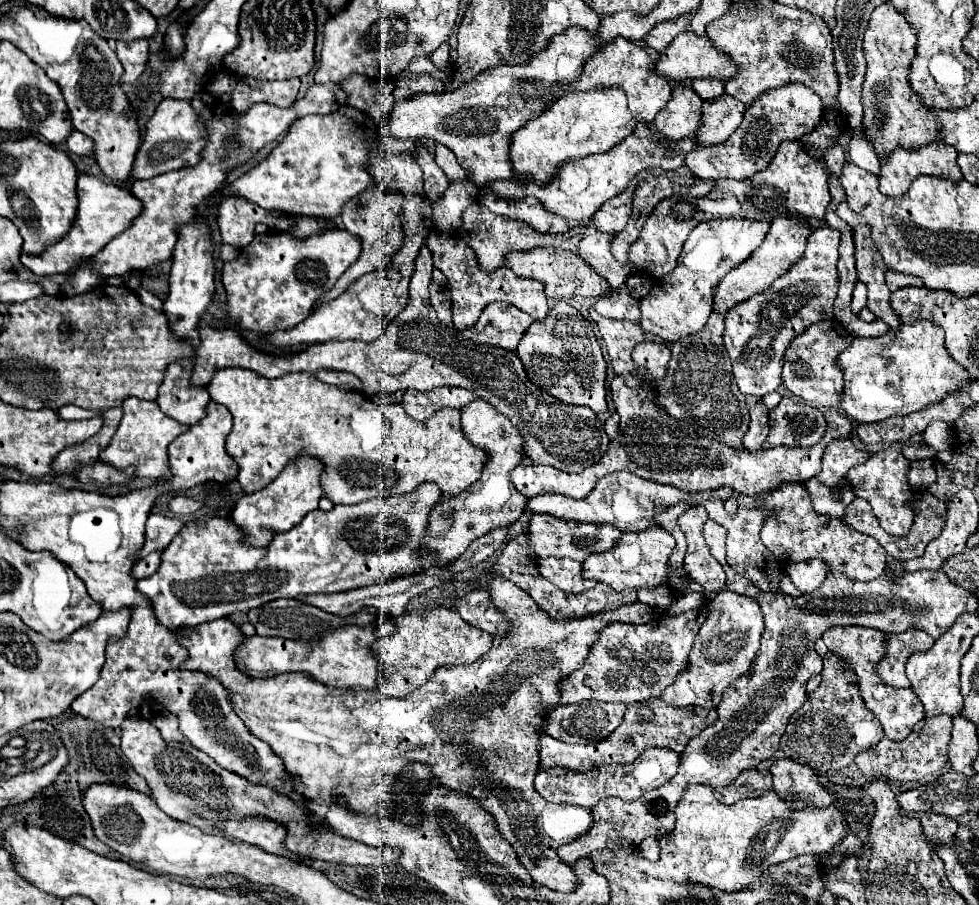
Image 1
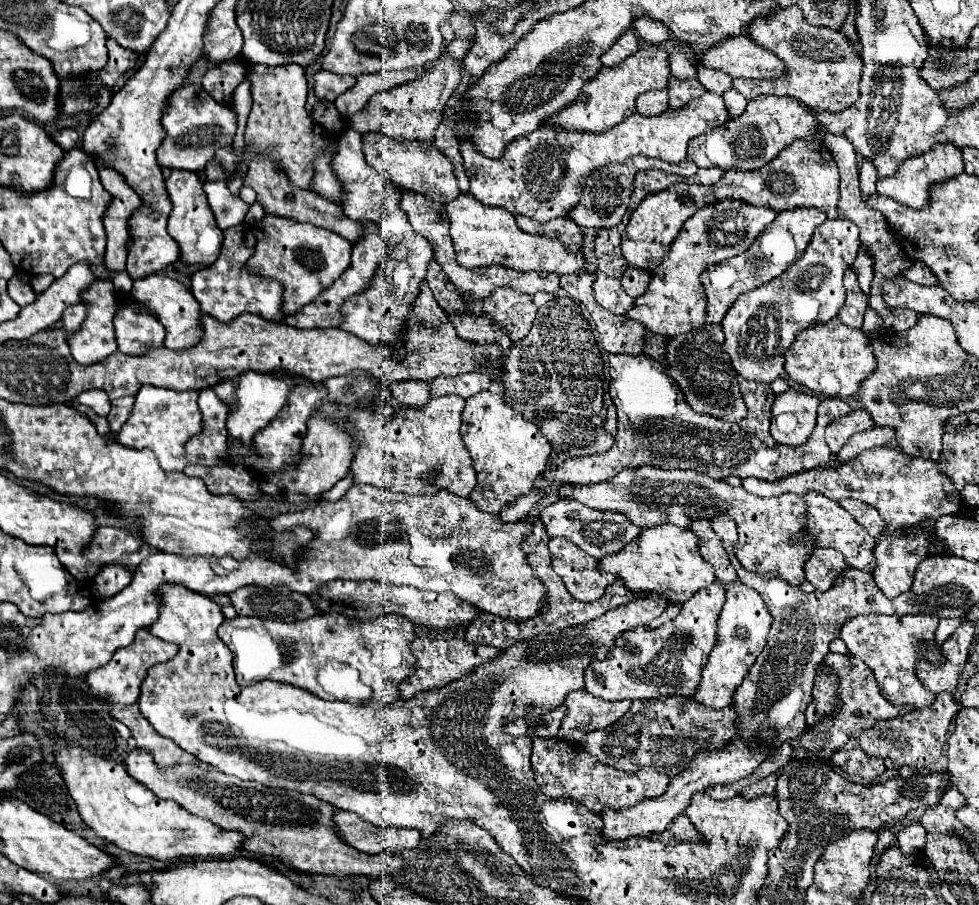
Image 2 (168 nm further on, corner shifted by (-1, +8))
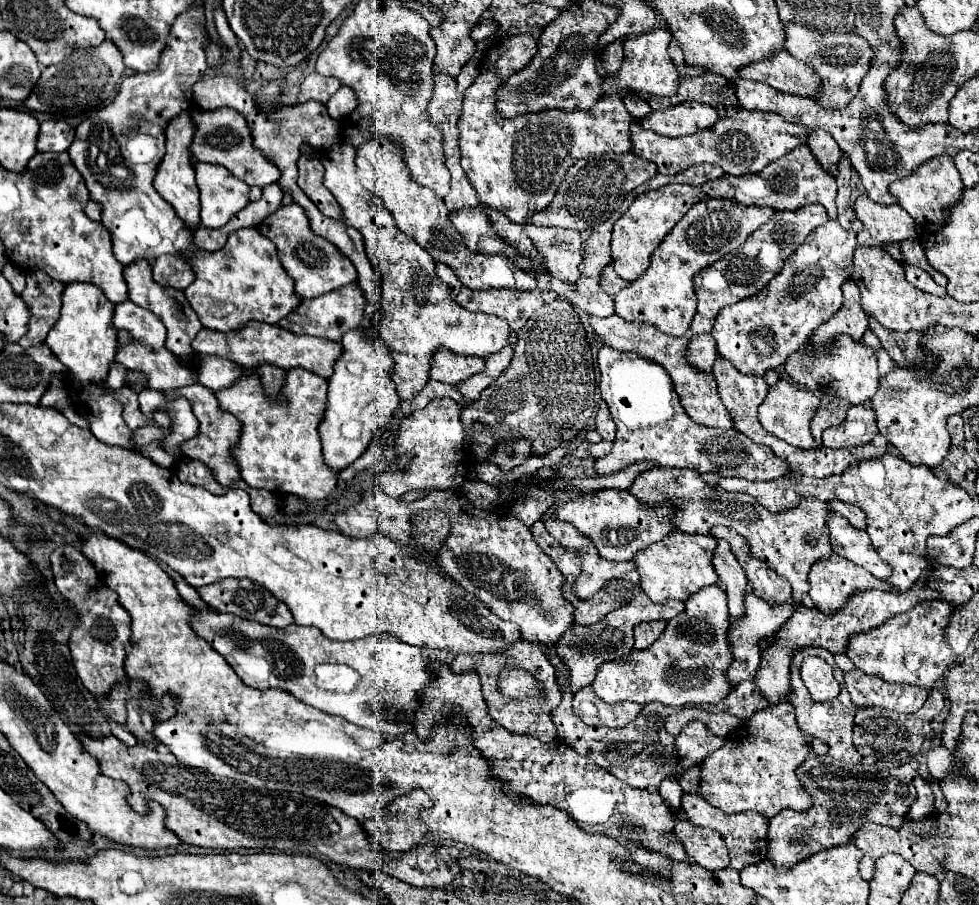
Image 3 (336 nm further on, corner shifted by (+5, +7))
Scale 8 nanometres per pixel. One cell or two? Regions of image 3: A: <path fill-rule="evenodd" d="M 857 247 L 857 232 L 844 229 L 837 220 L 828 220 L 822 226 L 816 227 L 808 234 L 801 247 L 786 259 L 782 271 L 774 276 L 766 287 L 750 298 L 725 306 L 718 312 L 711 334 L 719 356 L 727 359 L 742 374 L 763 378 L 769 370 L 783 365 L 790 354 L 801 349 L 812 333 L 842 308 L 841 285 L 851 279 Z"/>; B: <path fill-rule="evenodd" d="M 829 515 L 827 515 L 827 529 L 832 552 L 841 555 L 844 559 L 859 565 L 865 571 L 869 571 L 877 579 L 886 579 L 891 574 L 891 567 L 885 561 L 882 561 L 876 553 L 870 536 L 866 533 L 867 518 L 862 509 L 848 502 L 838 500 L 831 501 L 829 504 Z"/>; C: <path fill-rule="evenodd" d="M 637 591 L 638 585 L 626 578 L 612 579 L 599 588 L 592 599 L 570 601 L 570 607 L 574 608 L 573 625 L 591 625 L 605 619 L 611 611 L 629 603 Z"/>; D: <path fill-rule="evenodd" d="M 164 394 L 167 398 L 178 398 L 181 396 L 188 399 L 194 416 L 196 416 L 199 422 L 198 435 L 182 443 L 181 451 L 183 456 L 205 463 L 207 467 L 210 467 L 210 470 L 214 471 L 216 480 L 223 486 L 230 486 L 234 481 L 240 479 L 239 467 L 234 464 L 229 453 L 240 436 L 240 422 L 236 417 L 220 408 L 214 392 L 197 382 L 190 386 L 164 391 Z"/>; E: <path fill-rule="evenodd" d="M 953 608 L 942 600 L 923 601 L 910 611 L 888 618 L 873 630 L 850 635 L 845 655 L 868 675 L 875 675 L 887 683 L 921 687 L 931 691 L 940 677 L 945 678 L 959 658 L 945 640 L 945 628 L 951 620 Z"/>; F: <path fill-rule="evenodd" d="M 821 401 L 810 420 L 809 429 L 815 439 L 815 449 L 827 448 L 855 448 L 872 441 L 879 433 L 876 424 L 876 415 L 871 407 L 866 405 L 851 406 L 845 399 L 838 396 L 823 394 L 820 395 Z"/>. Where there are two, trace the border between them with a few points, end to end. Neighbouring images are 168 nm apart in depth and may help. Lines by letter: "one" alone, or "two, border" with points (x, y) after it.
A: one
B: two, border (830, 511), (835, 511), (843, 516), (852, 526), (865, 530)
C: one
D: one
E: one
F: two, border (851, 406), (847, 409), (845, 417), (838, 424), (829, 426), (822, 432), (823, 445)

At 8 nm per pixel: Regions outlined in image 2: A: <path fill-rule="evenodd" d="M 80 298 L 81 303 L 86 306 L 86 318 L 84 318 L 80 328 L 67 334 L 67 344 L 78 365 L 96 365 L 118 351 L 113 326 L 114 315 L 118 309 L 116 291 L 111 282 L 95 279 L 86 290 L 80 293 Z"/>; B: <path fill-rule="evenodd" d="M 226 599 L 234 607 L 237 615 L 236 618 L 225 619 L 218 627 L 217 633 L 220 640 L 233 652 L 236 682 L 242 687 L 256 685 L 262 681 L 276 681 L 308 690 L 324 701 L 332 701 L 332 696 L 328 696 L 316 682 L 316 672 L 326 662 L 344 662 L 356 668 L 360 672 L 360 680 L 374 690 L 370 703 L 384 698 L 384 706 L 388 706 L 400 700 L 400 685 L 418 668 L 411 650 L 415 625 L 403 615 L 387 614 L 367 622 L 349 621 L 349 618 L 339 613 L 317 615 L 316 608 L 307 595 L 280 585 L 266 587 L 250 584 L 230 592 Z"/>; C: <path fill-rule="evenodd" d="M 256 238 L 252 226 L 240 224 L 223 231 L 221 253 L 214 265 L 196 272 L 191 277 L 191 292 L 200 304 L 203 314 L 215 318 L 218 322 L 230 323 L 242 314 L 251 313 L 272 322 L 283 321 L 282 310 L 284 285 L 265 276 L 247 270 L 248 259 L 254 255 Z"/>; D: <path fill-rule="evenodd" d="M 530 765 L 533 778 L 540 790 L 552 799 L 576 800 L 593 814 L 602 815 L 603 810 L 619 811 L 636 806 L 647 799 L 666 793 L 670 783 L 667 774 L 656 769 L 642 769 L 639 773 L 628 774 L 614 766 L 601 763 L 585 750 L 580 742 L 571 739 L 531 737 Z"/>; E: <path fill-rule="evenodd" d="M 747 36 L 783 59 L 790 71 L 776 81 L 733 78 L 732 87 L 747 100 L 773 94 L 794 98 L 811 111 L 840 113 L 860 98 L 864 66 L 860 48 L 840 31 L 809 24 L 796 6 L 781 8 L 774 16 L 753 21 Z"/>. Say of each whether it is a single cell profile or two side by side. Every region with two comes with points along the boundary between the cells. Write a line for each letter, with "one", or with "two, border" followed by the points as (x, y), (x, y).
A: one
B: two, border (237, 615), (255, 616), (263, 619), (279, 619), (282, 621), (301, 620), (316, 615)
C: one
D: one
E: one

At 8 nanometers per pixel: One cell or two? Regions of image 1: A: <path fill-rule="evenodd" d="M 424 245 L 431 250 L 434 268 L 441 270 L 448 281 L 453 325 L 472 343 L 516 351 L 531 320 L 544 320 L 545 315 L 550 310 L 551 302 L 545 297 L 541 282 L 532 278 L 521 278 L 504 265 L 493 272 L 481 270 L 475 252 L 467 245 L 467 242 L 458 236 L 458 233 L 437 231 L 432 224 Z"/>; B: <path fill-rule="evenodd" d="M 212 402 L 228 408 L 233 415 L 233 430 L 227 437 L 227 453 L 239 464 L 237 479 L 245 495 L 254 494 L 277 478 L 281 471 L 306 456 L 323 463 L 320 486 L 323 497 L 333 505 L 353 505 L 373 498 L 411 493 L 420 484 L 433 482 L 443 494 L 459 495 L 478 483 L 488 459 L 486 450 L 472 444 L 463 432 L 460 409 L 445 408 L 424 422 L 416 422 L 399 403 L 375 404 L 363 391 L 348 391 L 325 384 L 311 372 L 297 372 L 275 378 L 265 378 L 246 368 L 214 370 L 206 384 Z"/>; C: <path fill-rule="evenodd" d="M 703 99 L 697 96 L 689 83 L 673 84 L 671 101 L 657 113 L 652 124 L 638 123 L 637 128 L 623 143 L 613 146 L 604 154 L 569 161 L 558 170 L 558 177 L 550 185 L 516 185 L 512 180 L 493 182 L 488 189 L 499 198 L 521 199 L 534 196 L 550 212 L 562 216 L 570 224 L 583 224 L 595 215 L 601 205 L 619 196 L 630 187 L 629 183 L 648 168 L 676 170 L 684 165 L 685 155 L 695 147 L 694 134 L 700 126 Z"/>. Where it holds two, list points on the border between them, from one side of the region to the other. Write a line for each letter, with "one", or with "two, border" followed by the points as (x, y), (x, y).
A: two, border (530, 320), (511, 303), (491, 301), (482, 309), (476, 322), (467, 327), (463, 332)
B: one
C: two, border (652, 122), (665, 137), (673, 141), (685, 137), (693, 137)

